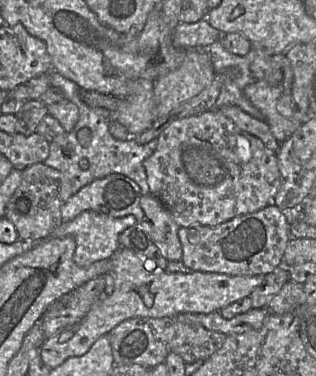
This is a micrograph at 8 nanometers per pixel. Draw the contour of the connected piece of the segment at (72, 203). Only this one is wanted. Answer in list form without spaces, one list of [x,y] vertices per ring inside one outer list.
[[[112,173],[83,186],[63,204],[61,218],[63,222],[67,222],[84,211],[95,211],[114,218],[134,215],[168,261],[181,261],[183,252],[178,237],[180,226],[174,222],[170,213],[156,197],[142,193],[139,185],[129,177]]]

